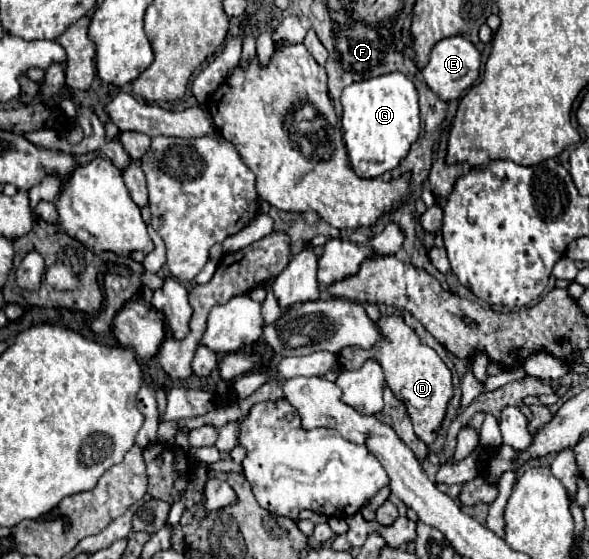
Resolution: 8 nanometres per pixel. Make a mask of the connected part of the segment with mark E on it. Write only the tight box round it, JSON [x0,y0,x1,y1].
[421,35,481,101]

